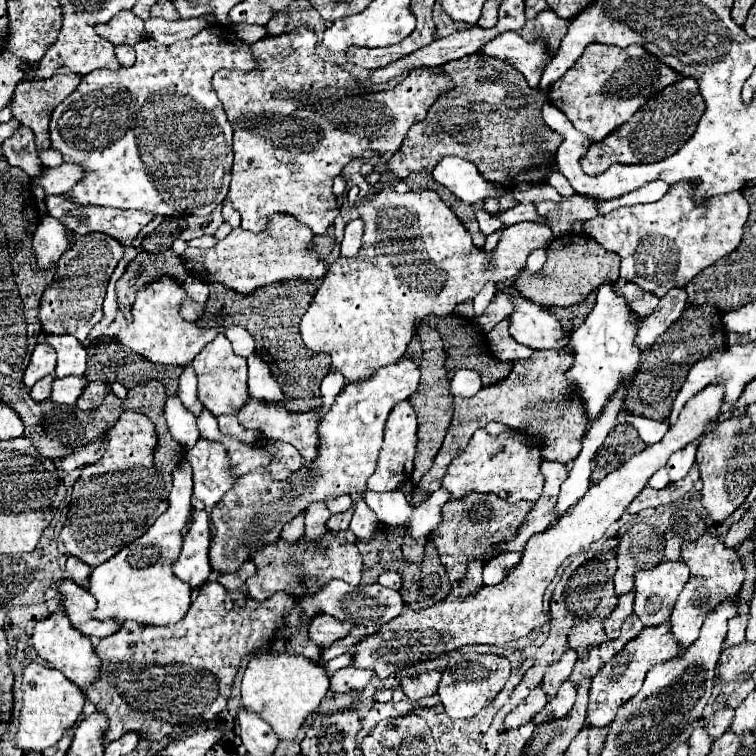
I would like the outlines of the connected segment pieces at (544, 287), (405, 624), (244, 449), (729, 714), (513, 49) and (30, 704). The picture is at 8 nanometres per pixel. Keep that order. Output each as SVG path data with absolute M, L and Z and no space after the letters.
M570 233L570 235L554 239L548 245L546 265L538 273L528 275L526 269L522 269L522 273L518 273L518 277L514 277L512 285L518 289L518 293L524 299L534 301L536 305L568 307L568 305L584 301L584 297L592 289L598 289L606 279L616 281L618 279L618 267L620 267L618 255L604 251L592 237L588 237L584 233L582 235Z
M720 383L708 385L704 391L694 395L684 405L678 421L670 425L662 441L648 445L644 451L630 457L608 477L594 483L588 493L574 507L570 507L570 511L566 511L552 527L548 527L544 533L530 537L522 551L520 563L506 573L504 581L500 581L498 585L482 585L472 595L446 599L428 609L404 609L402 617L388 621L380 627L380 631L364 637L360 643L354 645L352 667L372 669L380 679L386 679L406 667L438 659L462 645L484 643L504 647L510 641L516 641L528 635L532 629L544 625L546 615L542 611L542 597L562 561L574 553L580 553L590 543L602 539L606 529L616 519L620 519L630 501L646 487L646 481L666 465L668 457L710 429L710 425L718 417L722 397L724 389Z
M228 437L226 453L230 453L230 465L234 465L234 473L238 473L238 477L248 471L258 469L260 465L266 465L272 457L270 453L264 453L262 449L254 449L250 445L238 443L232 437Z
M724 707L724 709L716 711L716 713L712 715L712 719L710 719L708 727L706 727L708 735L710 735L710 737L716 741L718 737L722 737L722 733L726 733L726 731L730 729L732 719L734 719L734 711L732 711L732 709Z
M506 31L494 37L482 47L480 53L486 53L490 57L496 57L514 65L526 77L532 89L538 87L546 59L550 59L546 53L546 45L542 41L528 43L516 31Z
M30 663L24 667L22 693L24 693L24 703L20 711L20 725L14 737L14 745L30 751L44 751L46 747L54 745L64 735L64 731L78 721L86 701L82 689L76 687L70 679L66 679L60 671L38 663Z

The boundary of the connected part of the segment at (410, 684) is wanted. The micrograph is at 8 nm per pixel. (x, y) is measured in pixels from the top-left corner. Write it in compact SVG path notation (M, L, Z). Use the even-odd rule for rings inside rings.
M428 671L416 677L404 677L400 685L410 701L420 701L424 697L432 697L438 691L438 677L440 671Z

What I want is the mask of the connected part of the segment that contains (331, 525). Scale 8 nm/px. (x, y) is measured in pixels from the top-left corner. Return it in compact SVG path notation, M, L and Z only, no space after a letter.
M354 503L347 511L339 514L332 515L328 520L328 529L330 531L339 532L349 528L349 524L354 512Z

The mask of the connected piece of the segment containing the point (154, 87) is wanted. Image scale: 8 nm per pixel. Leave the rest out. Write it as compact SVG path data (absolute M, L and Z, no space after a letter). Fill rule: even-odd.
M212 25L212 29L204 29L202 33L198 33L196 37L192 37L190 41L178 41L174 45L160 45L158 41L150 41L150 39L142 39L134 45L136 51L136 63L132 67L122 67L118 71L106 71L106 69L96 69L94 73L88 73L86 77L82 77L80 85L76 87L76 91L66 97L54 111L52 111L52 119L50 119L50 143L52 149L60 151L66 163L74 163L74 165L82 165L82 169L86 169L84 179L78 181L78 185L74 185L74 189L70 189L70 193L64 193L64 197L70 197L70 201L78 201L78 205L98 205L98 207L116 207L116 209L142 209L146 213L154 213L154 215L164 215L164 217L178 217L184 213L194 213L196 209L208 205L214 201L214 205L222 203L226 199L228 193L228 185L230 185L230 167L232 167L232 127L230 121L226 119L226 113L222 109L220 99L216 97L216 91L210 85L212 75L226 67L226 69L242 69L242 71L250 71L254 69L254 59L252 59L252 51L248 45L244 45L238 35L234 33L232 27L226 25Z

